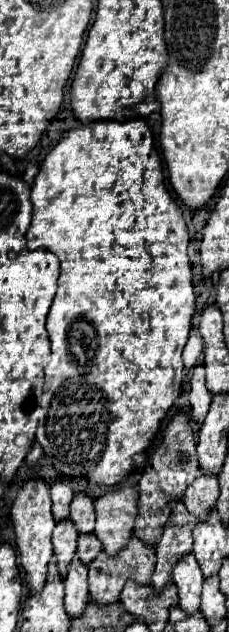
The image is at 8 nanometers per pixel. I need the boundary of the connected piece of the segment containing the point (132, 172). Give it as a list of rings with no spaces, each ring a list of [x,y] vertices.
[[[129,118],[123,122],[117,120],[95,120],[87,124],[79,124],[77,128],[71,128],[61,136],[55,148],[49,150],[45,160],[41,162],[39,174],[33,180],[31,186],[31,204],[33,204],[33,220],[25,234],[27,248],[47,248],[51,250],[59,262],[61,262],[61,276],[59,276],[59,288],[53,298],[51,310],[47,314],[47,332],[51,340],[51,362],[45,366],[45,392],[51,396],[47,412],[43,420],[39,422],[35,440],[43,446],[45,456],[49,456],[51,464],[57,468],[61,476],[85,476],[99,484],[113,486],[121,482],[123,476],[127,476],[133,468],[133,456],[143,452],[151,440],[155,438],[161,420],[165,418],[167,410],[173,406],[175,398],[181,392],[183,384],[183,360],[181,352],[185,348],[189,330],[191,330],[191,318],[195,312],[195,292],[193,292],[193,272],[187,256],[187,224],[183,218],[181,208],[173,200],[171,192],[165,186],[163,176],[163,162],[159,152],[153,144],[153,134],[147,126],[145,118]]]

